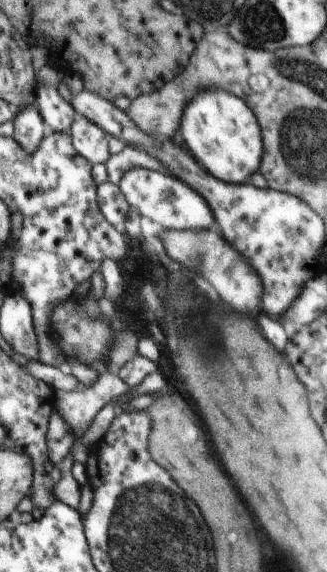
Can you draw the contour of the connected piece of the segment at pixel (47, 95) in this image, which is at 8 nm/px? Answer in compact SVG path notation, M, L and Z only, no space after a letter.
M36 84L37 109L42 120L53 129L54 132L63 133L69 131L74 123L74 107L65 101L59 90L51 85Z

